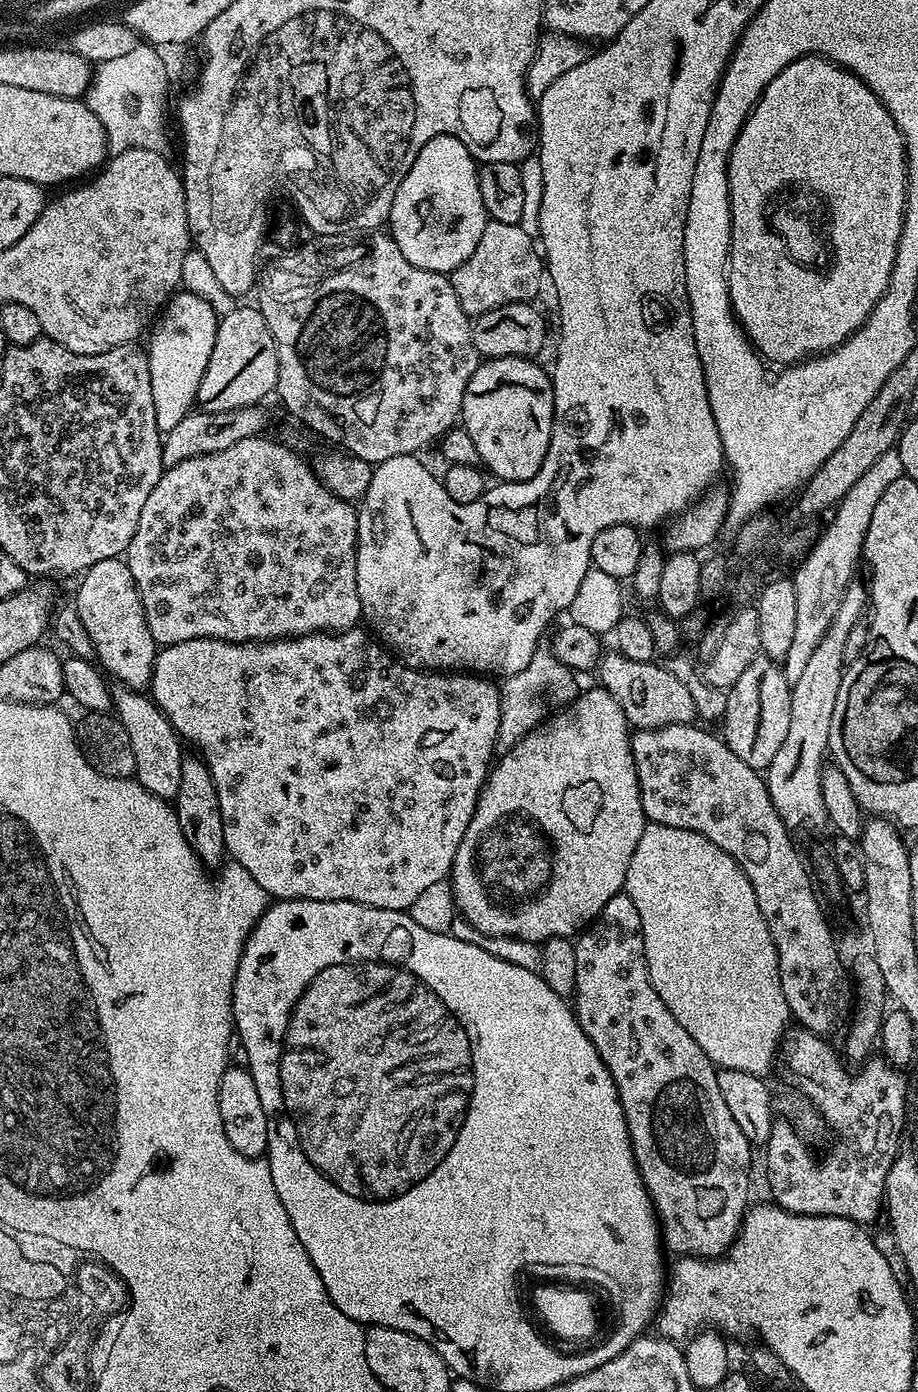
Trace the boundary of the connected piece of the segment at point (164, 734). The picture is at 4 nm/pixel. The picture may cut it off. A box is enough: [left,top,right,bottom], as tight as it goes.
[112,686,186,802]

